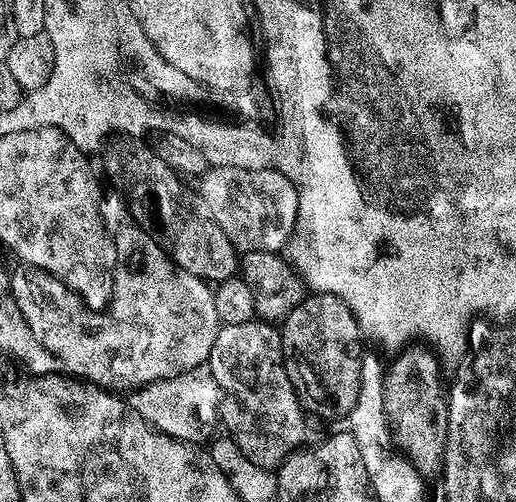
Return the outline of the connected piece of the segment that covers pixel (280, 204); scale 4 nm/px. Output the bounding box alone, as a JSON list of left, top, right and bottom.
[196,165,298,254]

